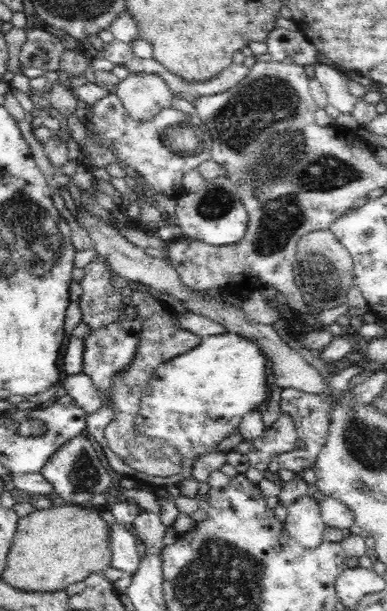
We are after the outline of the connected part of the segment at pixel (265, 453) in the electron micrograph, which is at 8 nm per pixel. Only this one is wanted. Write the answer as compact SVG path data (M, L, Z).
M281 414L261 436L241 441L233 451L243 454L251 467L263 473L275 454L291 452L297 448L297 438L293 420L287 414Z

